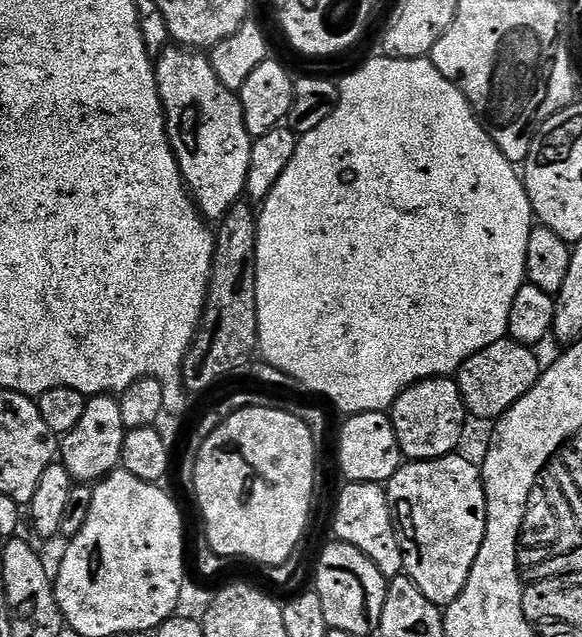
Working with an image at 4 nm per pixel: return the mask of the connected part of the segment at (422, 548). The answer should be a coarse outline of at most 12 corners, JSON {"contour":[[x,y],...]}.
{"contour":[[462,453],[385,484],[404,571],[446,609],[484,541],[486,494]]}

